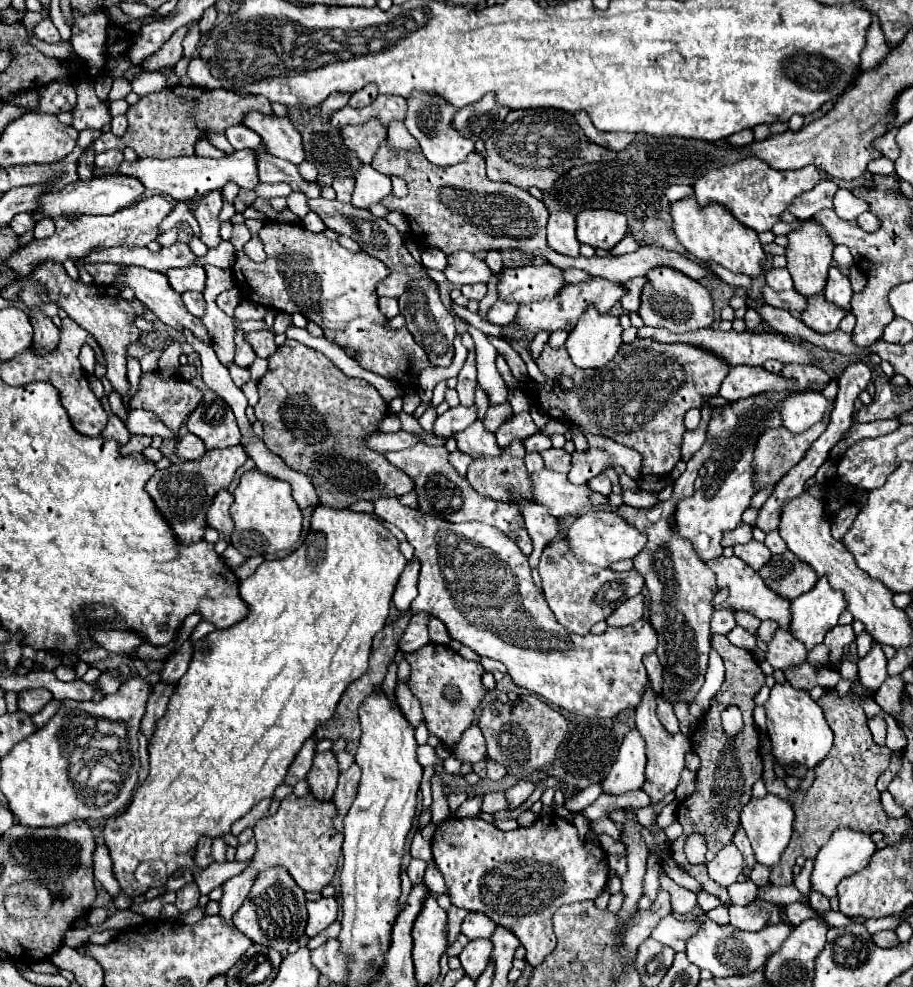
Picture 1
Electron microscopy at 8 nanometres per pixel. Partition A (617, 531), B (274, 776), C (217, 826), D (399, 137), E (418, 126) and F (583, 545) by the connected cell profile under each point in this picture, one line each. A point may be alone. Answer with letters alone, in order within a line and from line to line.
A F
B C
D
E

